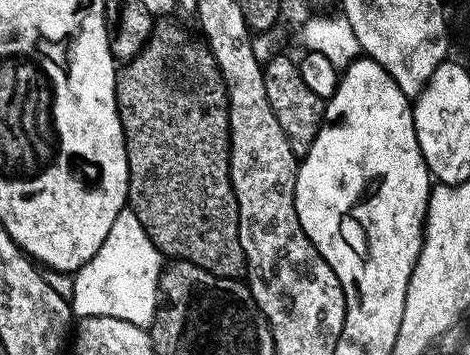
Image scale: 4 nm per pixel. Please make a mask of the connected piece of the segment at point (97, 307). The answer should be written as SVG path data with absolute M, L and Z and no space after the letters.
M123 210L115 217L107 241L72 276L77 293L85 291L85 315L91 317L119 317L119 321L131 321L131 325L148 328L157 312L157 286L161 280L163 256L147 237L139 217L131 210Z

